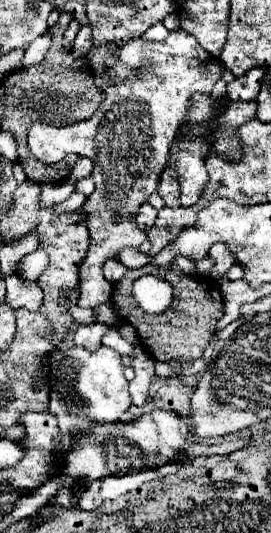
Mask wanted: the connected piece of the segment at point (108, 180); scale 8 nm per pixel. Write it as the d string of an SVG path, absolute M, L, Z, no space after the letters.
M172 30L162 42L132 38L118 48L116 56L136 74L122 84L110 82L114 58L108 56L102 70L94 76L94 84L104 94L104 100L92 118L60 128L34 122L28 132L28 148L44 164L58 163L71 153L86 156L94 162L92 178L96 182L96 190L84 206L88 216L90 250L84 264L80 264L78 306L82 308L94 308L110 302L112 284L102 276L104 260L114 258L118 248L138 248L148 240L146 230L140 230L136 224L136 214L148 196L158 190L160 176L168 164L172 140L188 112L188 100L194 92L210 94L222 72L216 58L204 52L196 38L184 30Z

